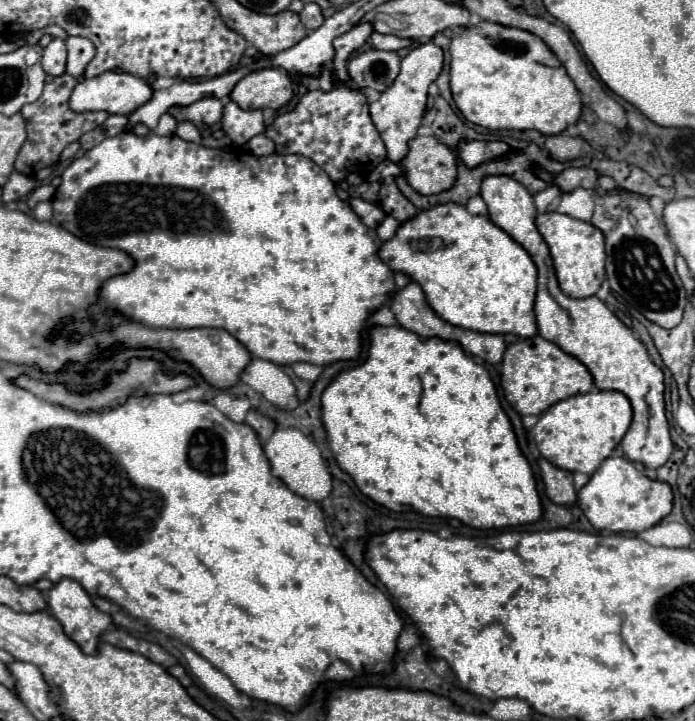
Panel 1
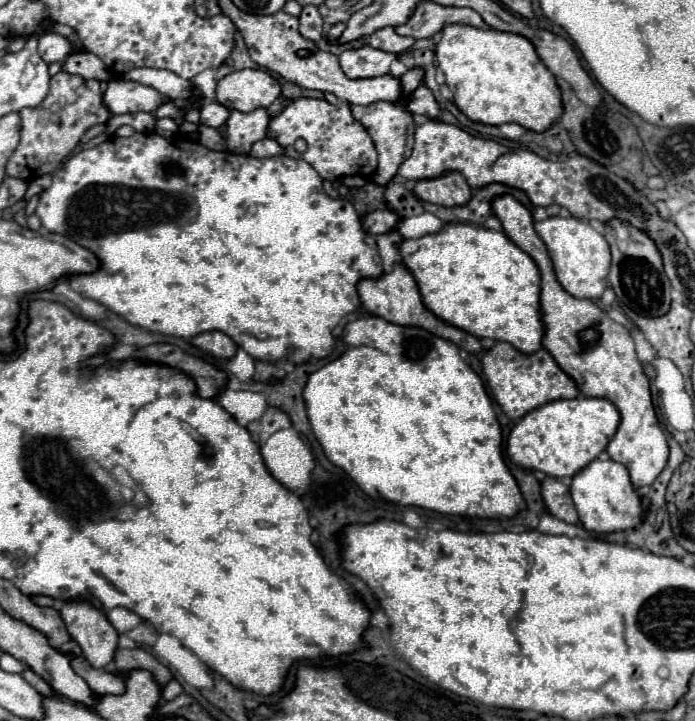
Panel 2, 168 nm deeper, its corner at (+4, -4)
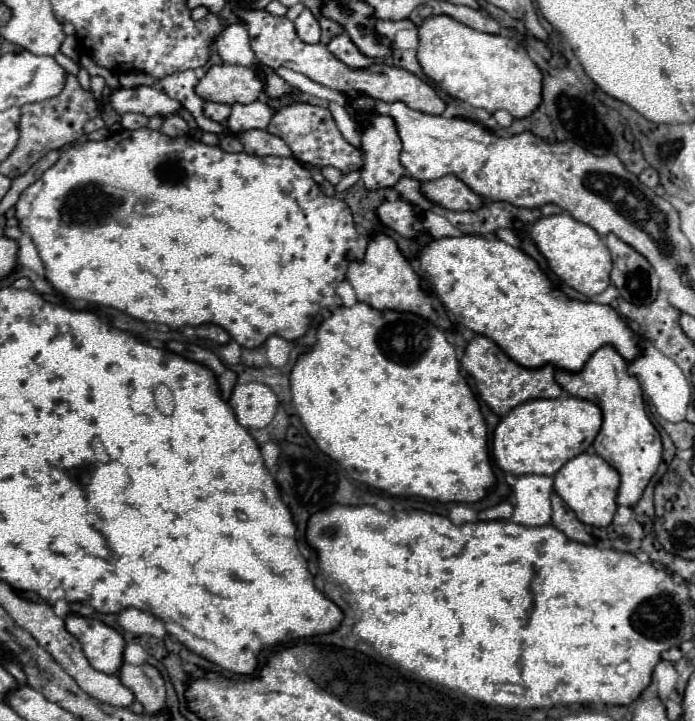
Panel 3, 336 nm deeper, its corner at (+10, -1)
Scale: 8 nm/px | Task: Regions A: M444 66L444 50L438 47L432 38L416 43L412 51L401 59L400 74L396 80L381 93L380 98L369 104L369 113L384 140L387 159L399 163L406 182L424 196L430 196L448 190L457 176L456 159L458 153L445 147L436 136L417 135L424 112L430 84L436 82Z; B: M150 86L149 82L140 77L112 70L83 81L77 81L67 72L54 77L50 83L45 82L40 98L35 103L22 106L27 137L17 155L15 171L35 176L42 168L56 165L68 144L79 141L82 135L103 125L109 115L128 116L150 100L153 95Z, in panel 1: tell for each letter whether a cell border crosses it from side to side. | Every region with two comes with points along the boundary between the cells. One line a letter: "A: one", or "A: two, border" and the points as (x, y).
A: two, border (417, 136), (414, 136), (407, 143), (407, 152), (399, 162)
B: two, border (78, 81), (71, 89), (68, 97), (68, 106), (76, 112), (104, 110), (109, 114)

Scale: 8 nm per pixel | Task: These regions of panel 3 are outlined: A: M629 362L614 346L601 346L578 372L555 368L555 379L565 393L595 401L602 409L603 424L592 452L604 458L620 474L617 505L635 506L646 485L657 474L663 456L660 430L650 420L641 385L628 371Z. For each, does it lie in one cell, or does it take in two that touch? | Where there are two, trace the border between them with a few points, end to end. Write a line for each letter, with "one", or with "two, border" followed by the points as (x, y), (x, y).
A: one

